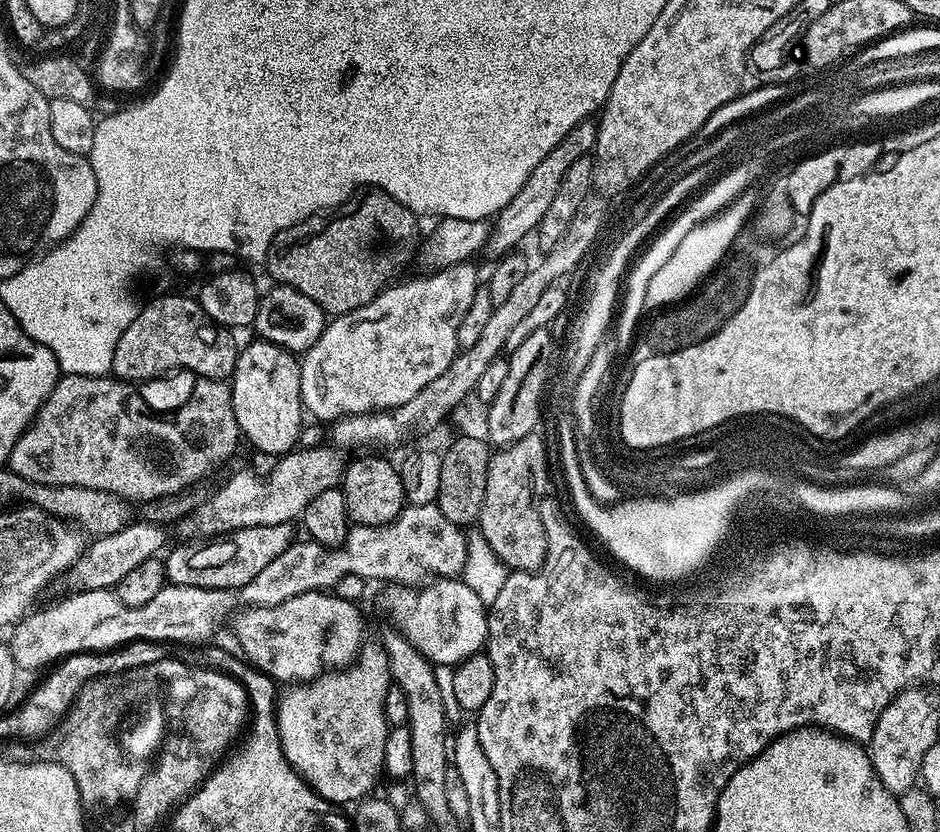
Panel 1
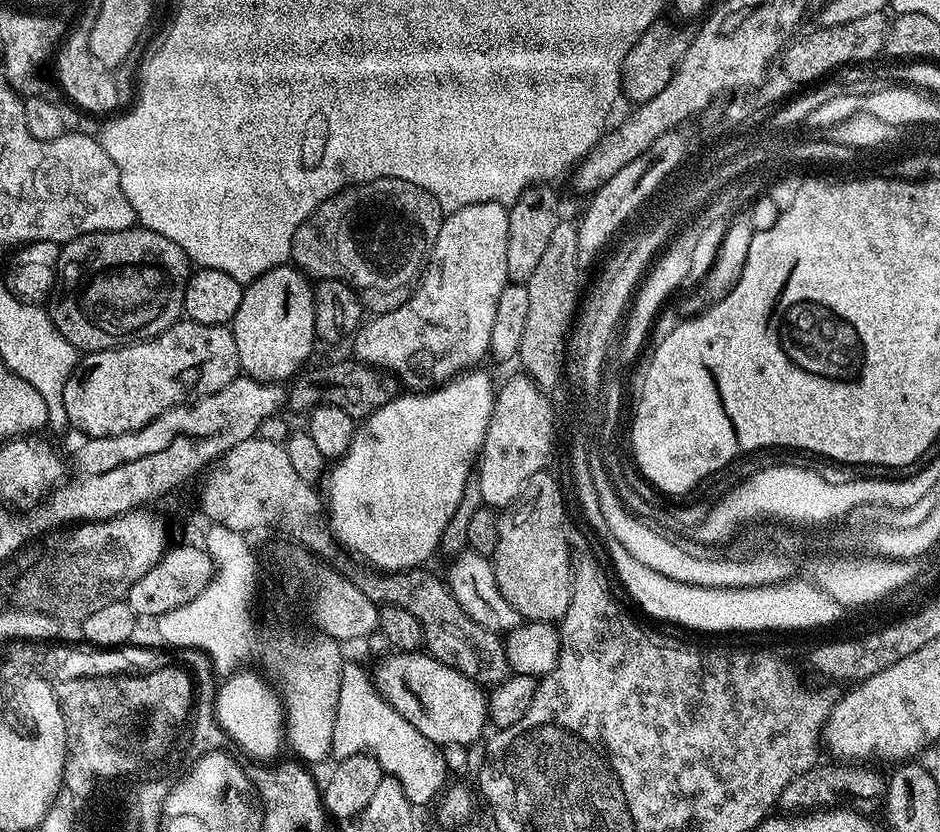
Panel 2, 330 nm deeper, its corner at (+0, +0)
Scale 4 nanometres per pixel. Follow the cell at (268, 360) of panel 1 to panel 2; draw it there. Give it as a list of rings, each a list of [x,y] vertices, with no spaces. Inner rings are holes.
[[[291,263],[280,264],[274,270],[270,270],[266,274],[262,274],[258,279],[252,281],[251,284],[244,288],[242,294],[242,302],[238,306],[238,310],[234,314],[231,322],[232,337],[234,338],[234,346],[238,346],[238,362],[243,375],[251,376],[252,379],[261,381],[266,384],[274,384],[277,382],[288,382],[293,379],[305,367],[303,365],[312,356],[312,347],[318,344],[316,338],[316,327],[314,326],[314,284],[309,277],[305,276],[299,268]]]

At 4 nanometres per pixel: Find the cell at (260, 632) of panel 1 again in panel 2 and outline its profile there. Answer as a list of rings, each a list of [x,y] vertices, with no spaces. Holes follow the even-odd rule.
[[[393,651],[374,668],[374,683],[382,698],[418,730],[426,734],[430,742],[441,746],[471,746],[490,724],[488,698],[485,689],[466,674],[446,666],[429,656],[427,651]]]

